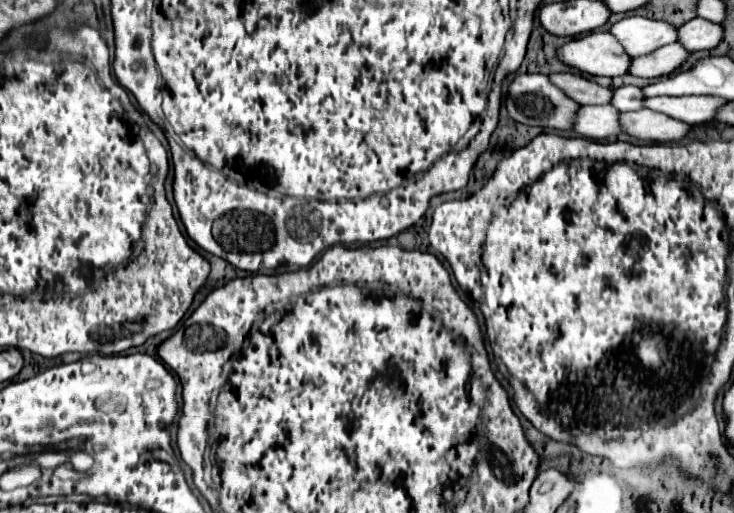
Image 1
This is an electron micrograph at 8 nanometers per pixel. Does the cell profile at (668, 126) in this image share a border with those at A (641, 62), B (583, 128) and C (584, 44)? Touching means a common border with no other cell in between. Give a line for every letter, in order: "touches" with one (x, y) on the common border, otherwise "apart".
A: apart
B: touches (618, 123)
C: apart

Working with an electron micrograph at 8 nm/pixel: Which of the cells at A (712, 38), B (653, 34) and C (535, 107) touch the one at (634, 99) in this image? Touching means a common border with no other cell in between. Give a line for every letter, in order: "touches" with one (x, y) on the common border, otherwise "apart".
A: apart
B: apart
C: apart

